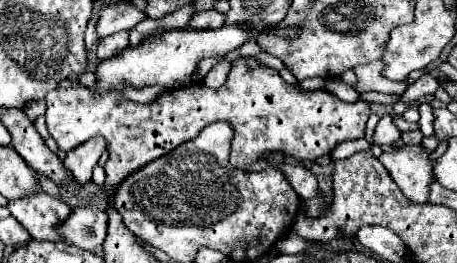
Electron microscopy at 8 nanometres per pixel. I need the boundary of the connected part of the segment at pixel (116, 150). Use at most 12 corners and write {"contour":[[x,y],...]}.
{"contour":[[255,58],[153,104],[45,96],[59,150],[103,136],[105,186],[225,120],[231,164],[317,160],[363,138],[367,102],[299,90]]}

